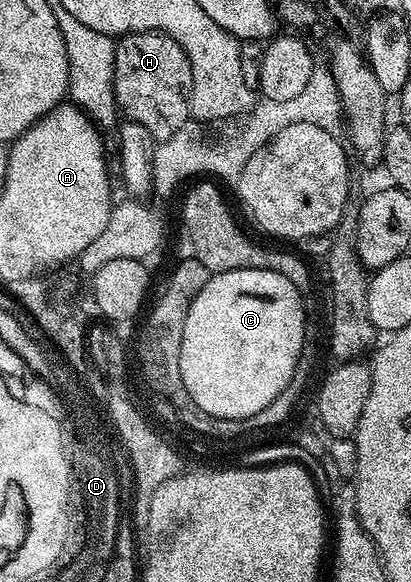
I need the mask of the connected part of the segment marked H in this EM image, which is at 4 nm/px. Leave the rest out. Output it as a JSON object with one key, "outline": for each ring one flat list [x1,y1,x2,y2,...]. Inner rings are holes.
{"outline":[[148,28,125,33,116,42,112,83,119,113,129,122,142,124,157,143,173,138,189,125,186,95,192,88,192,69,186,52,170,36]]}

